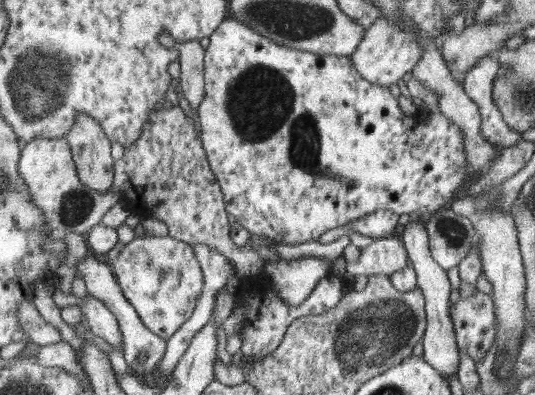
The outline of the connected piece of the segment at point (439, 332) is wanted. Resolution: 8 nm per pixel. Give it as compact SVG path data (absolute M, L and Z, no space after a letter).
M419 220L408 223L405 227L401 228L399 235L405 242L411 262L419 276L418 287L423 290L427 298L426 315L428 328L423 338L423 356L448 379L452 376L452 372L457 370L458 366L458 350L450 307L450 290L453 289L455 282L451 282L449 279L448 270L434 260L427 223L424 224L424 222Z

